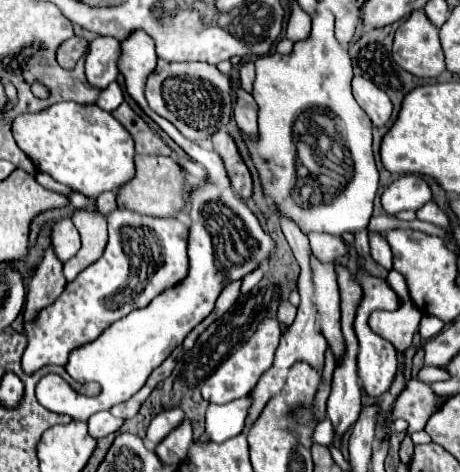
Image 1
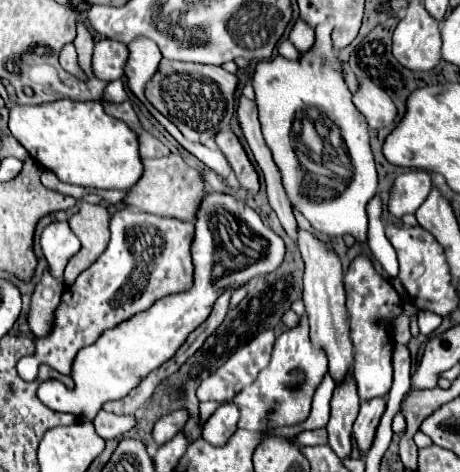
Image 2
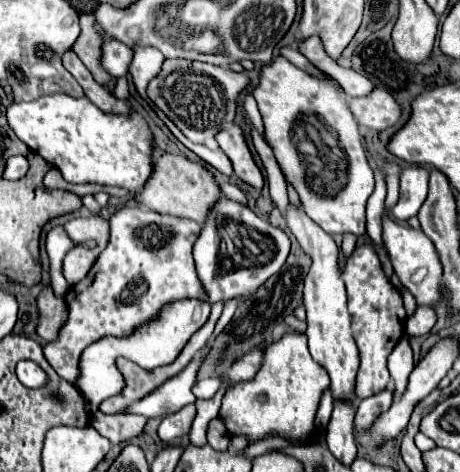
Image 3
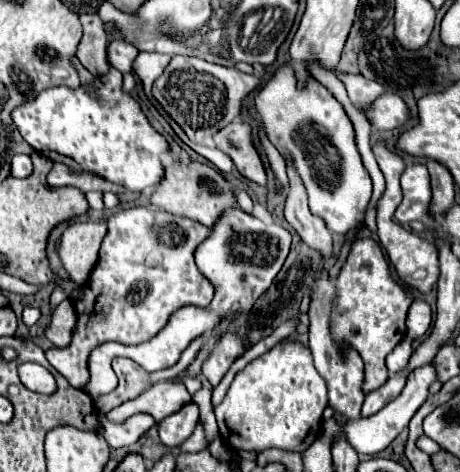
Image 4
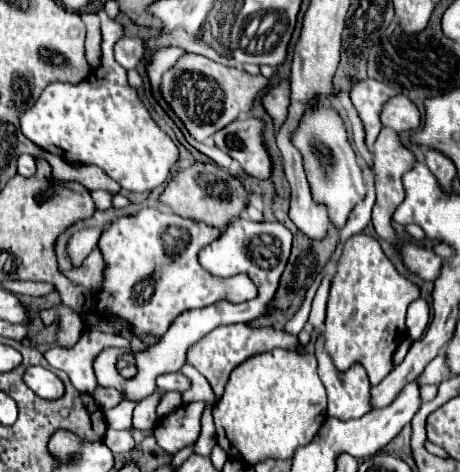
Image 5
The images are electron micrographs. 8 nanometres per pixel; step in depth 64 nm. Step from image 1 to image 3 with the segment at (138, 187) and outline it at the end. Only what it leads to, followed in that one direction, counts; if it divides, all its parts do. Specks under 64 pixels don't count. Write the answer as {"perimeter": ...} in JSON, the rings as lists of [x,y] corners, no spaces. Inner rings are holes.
{"perimeter":[[[164,154],[160,158],[156,158],[152,164],[154,164],[152,176],[144,184],[144,188],[134,196],[136,202],[154,212],[160,212],[160,214],[188,218],[188,220],[202,224],[206,220],[208,210],[216,204],[216,200],[220,196],[214,176],[210,172],[206,174],[206,168],[202,164],[190,162],[188,158],[174,156],[174,154]],[[206,190],[208,190],[208,204],[206,204]]]}

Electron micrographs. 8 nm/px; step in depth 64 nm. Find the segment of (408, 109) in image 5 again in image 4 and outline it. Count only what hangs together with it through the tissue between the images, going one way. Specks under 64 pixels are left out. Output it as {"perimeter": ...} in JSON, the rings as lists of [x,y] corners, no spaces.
{"perimeter":[[[390,92],[378,96],[372,104],[368,104],[368,108],[360,112],[366,116],[374,130],[394,130],[408,120],[408,108],[404,100]]]}

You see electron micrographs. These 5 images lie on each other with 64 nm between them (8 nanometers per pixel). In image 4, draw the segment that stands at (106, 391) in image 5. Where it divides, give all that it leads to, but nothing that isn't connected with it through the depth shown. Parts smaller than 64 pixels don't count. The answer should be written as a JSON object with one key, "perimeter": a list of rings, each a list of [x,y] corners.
{"perimeter":[[[204,334],[204,336],[198,336],[198,338],[182,352],[180,360],[178,360],[172,368],[166,368],[166,370],[160,370],[160,372],[152,372],[152,374],[144,372],[136,362],[132,362],[132,360],[128,360],[128,358],[116,358],[116,360],[114,360],[114,372],[118,374],[120,384],[118,384],[118,388],[116,388],[114,392],[110,392],[108,396],[102,396],[102,398],[96,402],[96,410],[98,410],[98,412],[102,410],[102,412],[106,414],[106,412],[110,412],[110,410],[116,408],[116,406],[120,406],[120,404],[124,404],[124,402],[128,402],[128,400],[134,400],[134,398],[140,396],[148,386],[178,376],[180,372],[184,372],[184,370],[192,364],[192,360],[196,358],[198,350],[200,350],[202,344],[204,344],[204,338],[206,338],[206,334]]]}

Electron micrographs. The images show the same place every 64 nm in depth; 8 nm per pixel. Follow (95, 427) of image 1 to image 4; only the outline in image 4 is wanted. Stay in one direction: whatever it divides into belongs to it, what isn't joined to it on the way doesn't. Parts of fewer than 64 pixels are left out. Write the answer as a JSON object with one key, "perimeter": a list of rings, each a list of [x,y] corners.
{"perimeter":[[[100,414],[98,432],[106,438],[110,448],[122,448],[122,446],[132,446],[152,424],[154,418],[148,414],[134,414],[124,422],[112,422],[106,414]]]}

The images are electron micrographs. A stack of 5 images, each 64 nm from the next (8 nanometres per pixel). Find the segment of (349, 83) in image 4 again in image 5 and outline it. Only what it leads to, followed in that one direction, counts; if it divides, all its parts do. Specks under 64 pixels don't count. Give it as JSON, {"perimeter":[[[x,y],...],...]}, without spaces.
{"perimeter":[[[358,80],[356,84],[352,84],[352,92],[350,92],[350,98],[352,98],[352,104],[356,106],[364,126],[366,126],[366,144],[372,148],[378,132],[380,132],[380,110],[382,110],[382,104],[394,96],[396,92],[392,92],[392,88],[388,88],[386,84],[380,84],[376,80]]]}

